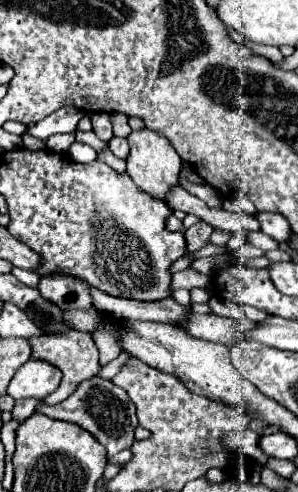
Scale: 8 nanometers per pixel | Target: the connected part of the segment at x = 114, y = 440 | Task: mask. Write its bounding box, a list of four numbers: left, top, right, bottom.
[37,378,139,456]

